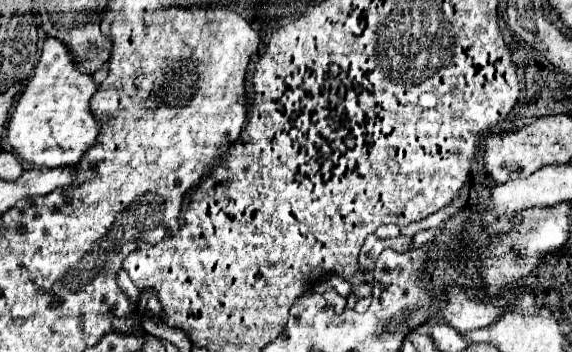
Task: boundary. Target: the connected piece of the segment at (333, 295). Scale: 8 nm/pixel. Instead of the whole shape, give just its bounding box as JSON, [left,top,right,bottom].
[324,289,346,311]

